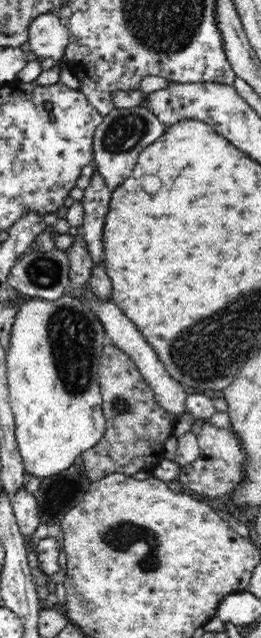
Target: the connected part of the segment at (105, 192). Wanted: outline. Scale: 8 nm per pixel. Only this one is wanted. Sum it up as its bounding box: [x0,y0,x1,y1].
[80,168,113,264]

